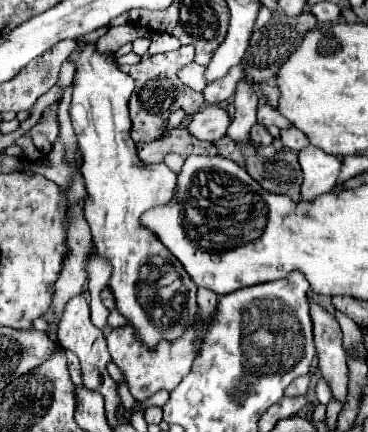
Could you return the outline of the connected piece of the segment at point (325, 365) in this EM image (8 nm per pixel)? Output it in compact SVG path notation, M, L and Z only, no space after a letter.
M311 302L315 348L319 368L325 380L329 380L333 396L345 404L347 396L347 358L341 348L341 328L337 320L325 312L319 304Z

